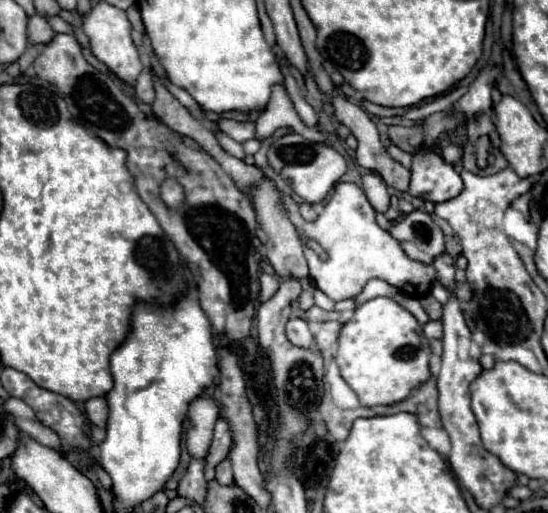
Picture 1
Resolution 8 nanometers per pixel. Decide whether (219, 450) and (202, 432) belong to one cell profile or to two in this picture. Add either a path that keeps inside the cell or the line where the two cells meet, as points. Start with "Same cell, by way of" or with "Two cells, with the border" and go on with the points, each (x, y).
Two cells, with the border (205, 459), (205, 457), (208, 455), (208, 450), (210, 449), (210, 444), (213, 438), (214, 426), (221, 417)

